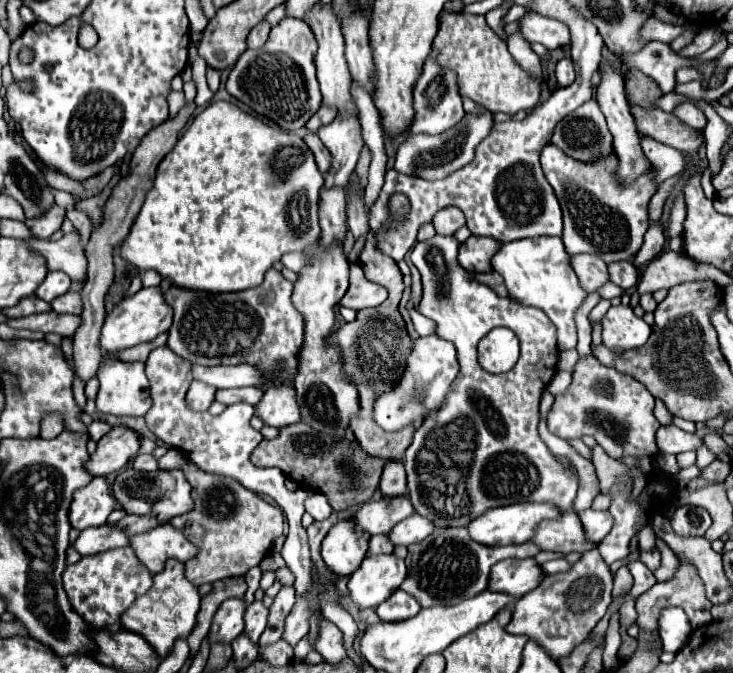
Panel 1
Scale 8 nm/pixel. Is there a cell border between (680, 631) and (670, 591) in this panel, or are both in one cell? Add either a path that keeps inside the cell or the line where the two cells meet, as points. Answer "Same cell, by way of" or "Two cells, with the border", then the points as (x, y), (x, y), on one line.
Two cells, with the border (657, 632), (658, 617), (660, 616), (660, 611), (662, 611), (662, 609), (669, 607), (682, 608), (686, 612), (686, 615), (690, 620), (693, 630)

